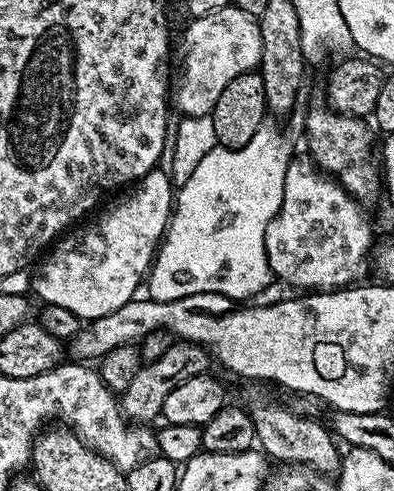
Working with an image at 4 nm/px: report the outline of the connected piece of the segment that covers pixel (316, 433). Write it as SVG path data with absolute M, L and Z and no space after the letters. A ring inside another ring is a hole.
M261 401L257 406L252 406L251 414L257 432L256 444L263 450L266 458L273 460L274 457L281 461L277 463L284 463L286 466L311 465L317 472L326 475L336 474L340 470L342 450L337 450L338 442L334 434L330 430L329 434L319 420L293 413L288 404L276 405L273 401Z

